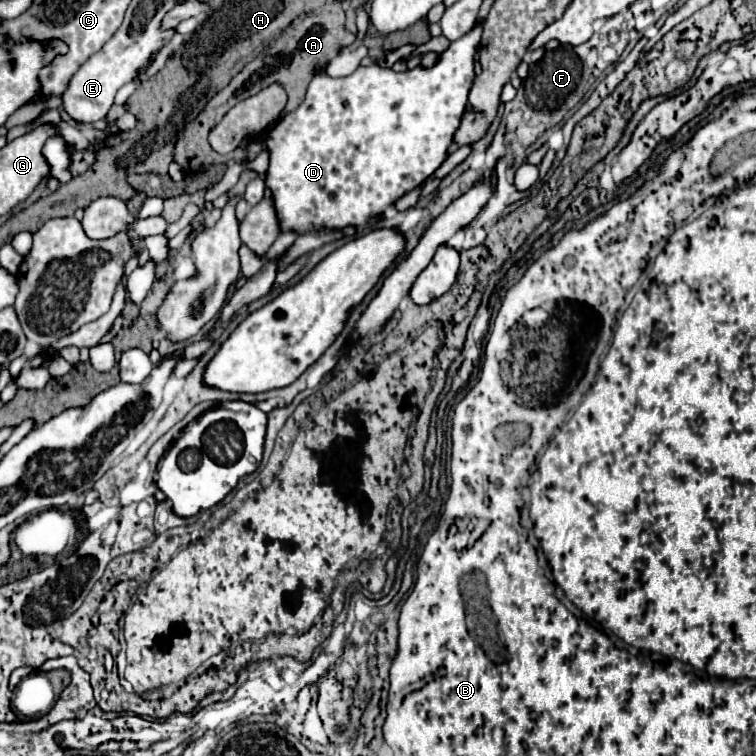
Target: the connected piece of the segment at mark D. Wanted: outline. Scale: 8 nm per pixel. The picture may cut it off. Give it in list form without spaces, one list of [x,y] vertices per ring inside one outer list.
[[[477,24],[469,34],[465,34],[463,38],[455,40],[449,44],[449,48],[445,52],[439,54],[435,66],[415,66],[411,70],[405,70],[405,72],[395,72],[391,68],[383,68],[379,64],[371,64],[371,66],[359,66],[353,74],[349,76],[343,76],[343,78],[331,78],[327,76],[325,72],[319,72],[311,84],[309,84],[309,90],[307,90],[307,96],[303,100],[303,104],[285,114],[267,134],[267,150],[269,150],[269,168],[265,172],[265,188],[271,190],[273,194],[273,202],[275,202],[275,212],[279,214],[279,226],[281,226],[281,232],[295,232],[295,234],[307,234],[307,232],[317,232],[317,230],[323,230],[323,228],[329,228],[329,230],[341,230],[341,228],[347,228],[347,226],[361,226],[365,224],[371,216],[379,216],[383,214],[391,204],[395,204],[401,196],[405,196],[407,192],[419,188],[421,184],[425,184],[425,180],[429,180],[433,176],[433,172],[447,160],[447,152],[453,144],[453,136],[455,136],[455,130],[459,128],[459,122],[465,114],[465,108],[467,108],[467,94],[473,86],[473,80],[475,80],[475,52],[477,52],[477,46],[479,46],[479,40],[481,40],[481,24]]]

